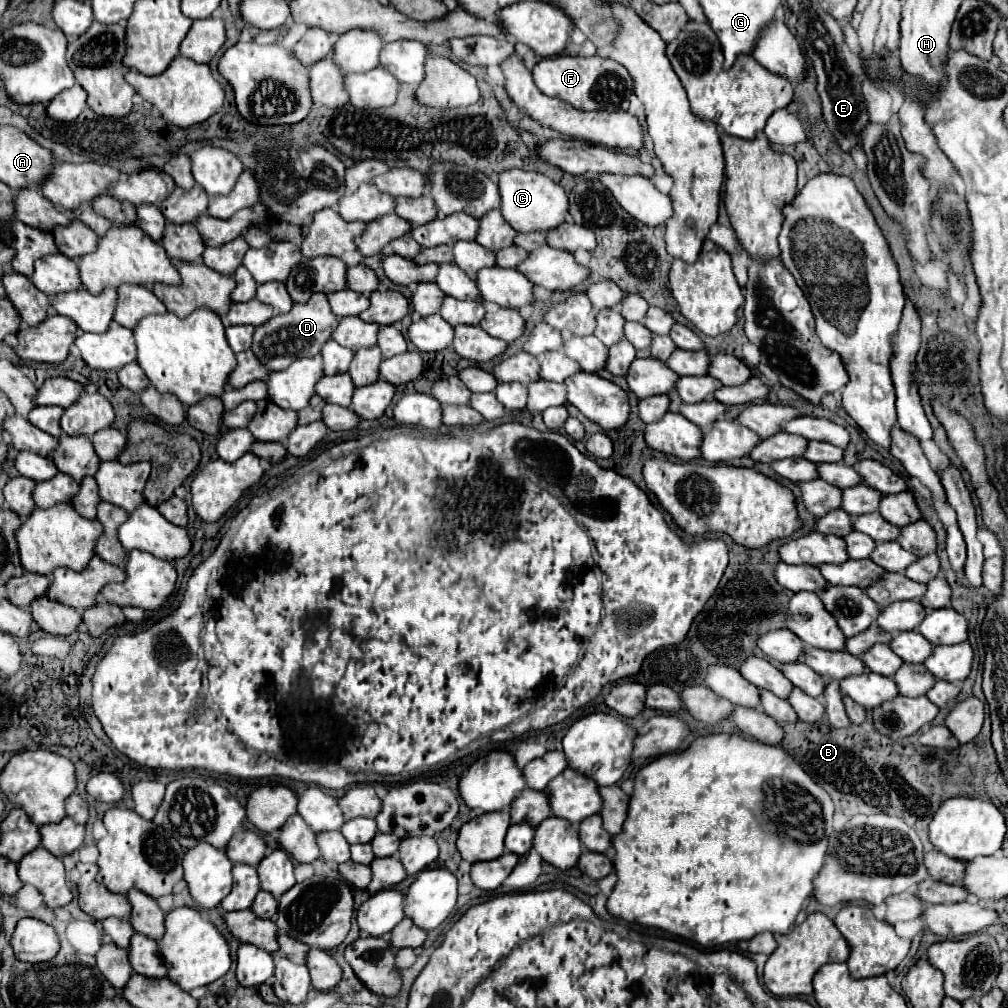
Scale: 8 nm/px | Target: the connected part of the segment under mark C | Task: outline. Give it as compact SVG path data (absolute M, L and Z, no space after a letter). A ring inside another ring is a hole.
M503 170L499 174L499 192L501 192L501 214L503 218L517 230L517 232L547 232L555 226L559 226L565 220L569 200L565 190L555 184L551 178L539 174L539 172L527 172L527 170Z

